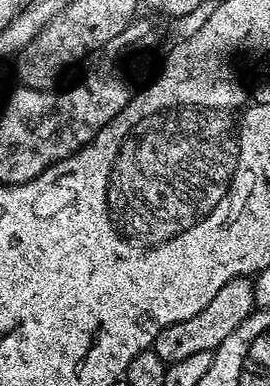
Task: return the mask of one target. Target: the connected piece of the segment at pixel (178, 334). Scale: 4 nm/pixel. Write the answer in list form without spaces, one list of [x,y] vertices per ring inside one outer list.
[[[238,277],[227,281],[227,285],[223,285],[223,289],[219,289],[219,293],[215,293],[211,301],[207,301],[203,310],[195,313],[195,317],[162,329],[155,337],[151,350],[167,365],[181,361],[183,357],[191,357],[194,353],[214,352],[219,344],[231,337],[231,333],[235,333],[235,329],[239,329],[239,325],[243,325],[254,307],[253,283],[248,278]]]

